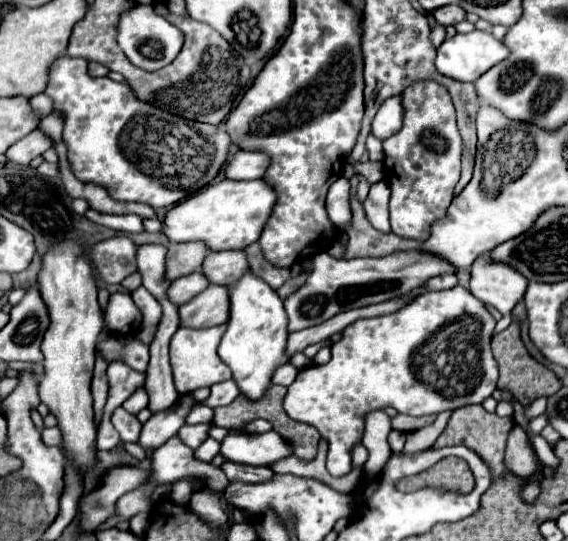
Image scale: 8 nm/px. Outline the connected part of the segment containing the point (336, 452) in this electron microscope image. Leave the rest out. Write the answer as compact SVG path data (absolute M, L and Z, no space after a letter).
M457 285L453 289L445 289L445 291L429 291L425 295L421 295L419 299L415 299L411 305L403 307L401 311L397 313L391 313L391 315L383 315L383 317L373 317L373 319L359 319L355 323L351 323L345 331L343 331L343 337L331 345L331 359L329 363L325 365L309 365L305 367L303 371L299 371L297 379L289 385L289 391L287 391L287 397L285 397L285 411L291 419L295 421L303 421L307 425L313 425L321 437L329 443L329 453L327 453L327 471L333 475L333 477L341 477L341 475L347 475L353 465L351 465L351 451L353 447L361 441L363 437L363 427L365 427L365 415L369 411L377 411L377 409L385 409L385 407L393 407L397 409L399 413L405 413L405 415L413 415L413 417L421 417L421 415L437 415L437 413L443 413L443 411L455 411L455 409L461 409L465 405L475 405L475 403L483 403L487 397L491 397L491 393L497 389L497 377L487 377L487 373L483 373L481 369L481 353L485 349L485 331L487 331L487 309L485 305L473 297L465 287Z

